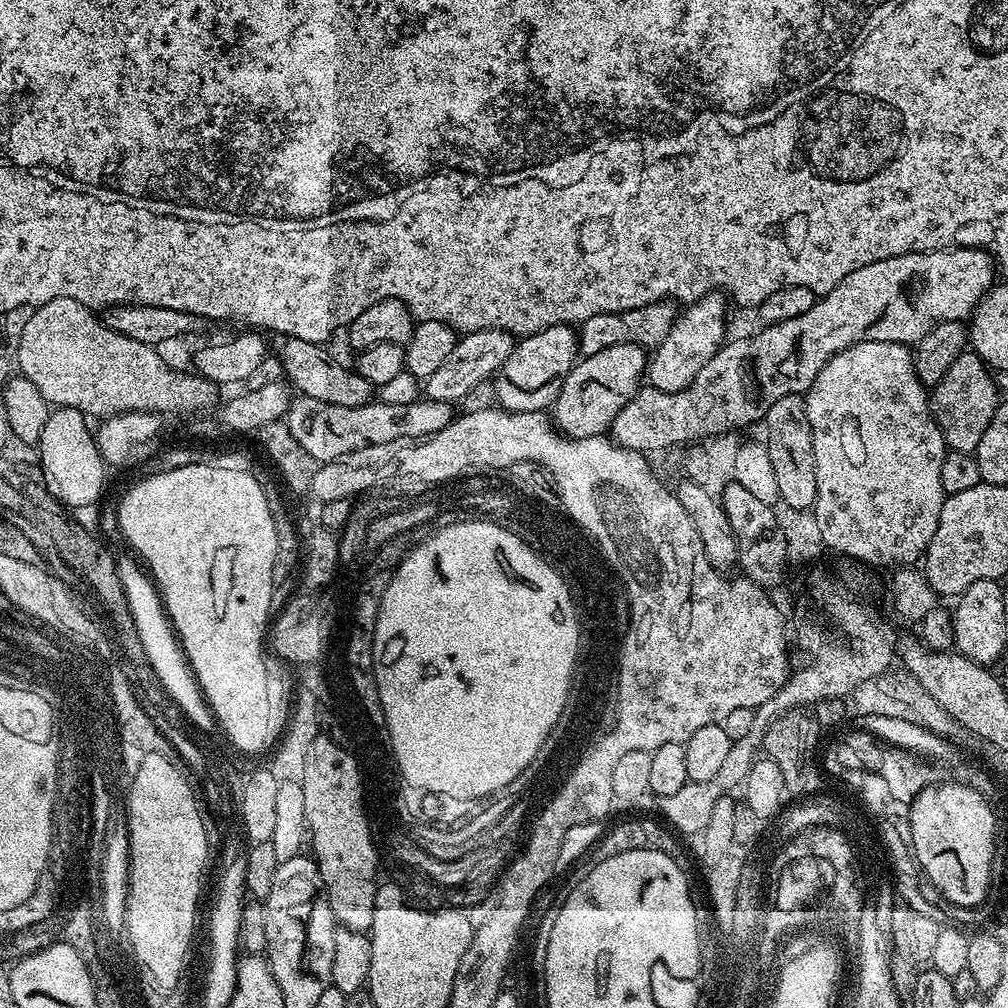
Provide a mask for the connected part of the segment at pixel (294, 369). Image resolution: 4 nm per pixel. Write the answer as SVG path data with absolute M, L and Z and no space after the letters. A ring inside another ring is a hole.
M287 337L282 343L284 344L278 352L287 374L285 377L290 384L292 382L298 388L296 390L301 395L343 408L357 408L373 401L376 394L375 385L359 372L351 369L346 370L340 363L326 354L321 345L292 337Z

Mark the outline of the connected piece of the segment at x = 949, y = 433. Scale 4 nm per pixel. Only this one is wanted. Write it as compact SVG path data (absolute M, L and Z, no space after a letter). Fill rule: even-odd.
M965 350L954 366L946 370L942 382L931 389L932 416L942 430L945 445L951 451L975 453L978 442L982 442L982 434L986 434L986 426L990 426L998 403L996 384L991 375L993 373L982 357L971 350Z

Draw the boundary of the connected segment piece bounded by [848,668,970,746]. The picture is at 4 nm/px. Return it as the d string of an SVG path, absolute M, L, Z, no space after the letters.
M905 668L891 669L873 682L860 684L848 697L848 704L854 716L878 714L902 718L946 737L959 746L964 746L970 740L967 729L952 714L947 713L912 672Z

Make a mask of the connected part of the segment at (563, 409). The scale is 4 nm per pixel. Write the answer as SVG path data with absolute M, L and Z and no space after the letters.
M619 344L610 346L610 350L585 356L573 364L554 405L555 427L573 440L605 435L611 429L614 418L618 418L622 408L640 391L648 361L645 349L637 344Z

